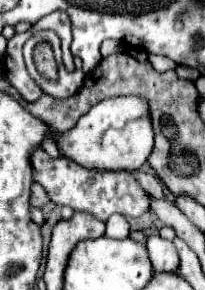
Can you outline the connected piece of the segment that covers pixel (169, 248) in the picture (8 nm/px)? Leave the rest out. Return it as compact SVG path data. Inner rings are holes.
M158 234L148 236L148 254L156 272L172 272L178 268L178 252L170 240L160 238Z

